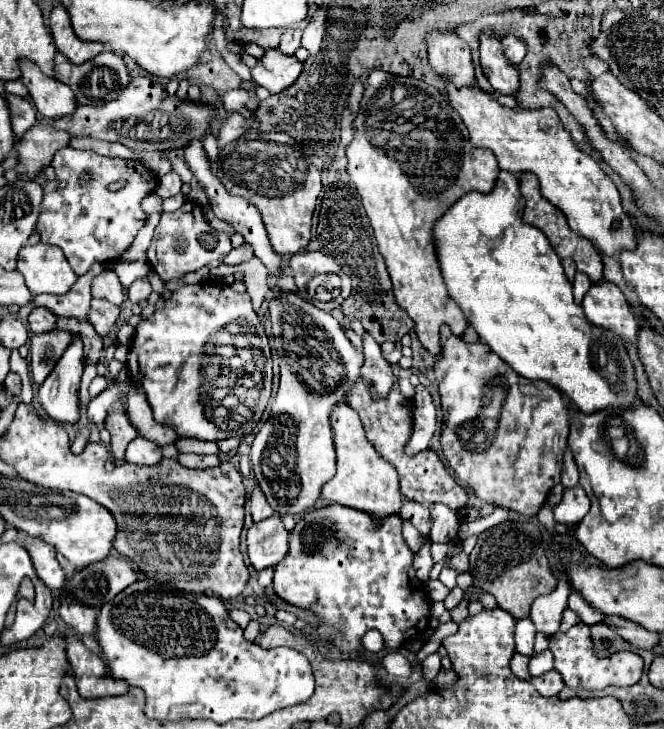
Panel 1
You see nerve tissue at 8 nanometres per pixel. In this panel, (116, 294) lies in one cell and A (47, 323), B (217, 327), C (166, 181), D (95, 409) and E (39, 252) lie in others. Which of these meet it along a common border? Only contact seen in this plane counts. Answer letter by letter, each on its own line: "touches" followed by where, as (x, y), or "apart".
A: apart
B: apart
C: apart
D: apart
E: apart

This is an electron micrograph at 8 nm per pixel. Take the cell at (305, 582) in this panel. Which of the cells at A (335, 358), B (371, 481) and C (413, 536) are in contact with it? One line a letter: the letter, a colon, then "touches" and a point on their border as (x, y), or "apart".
A: touches (305, 512)
B: touches (370, 515)
C: touches (405, 540)

